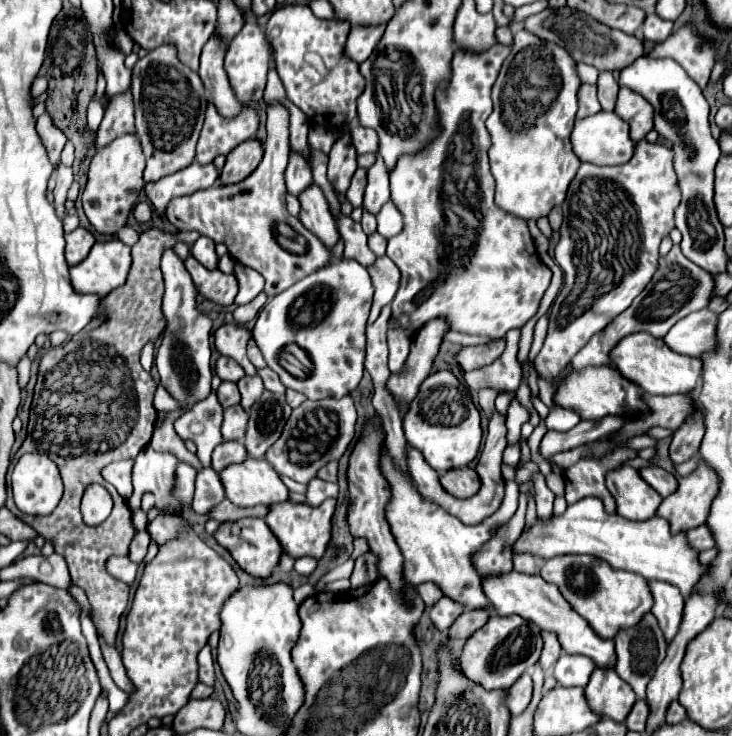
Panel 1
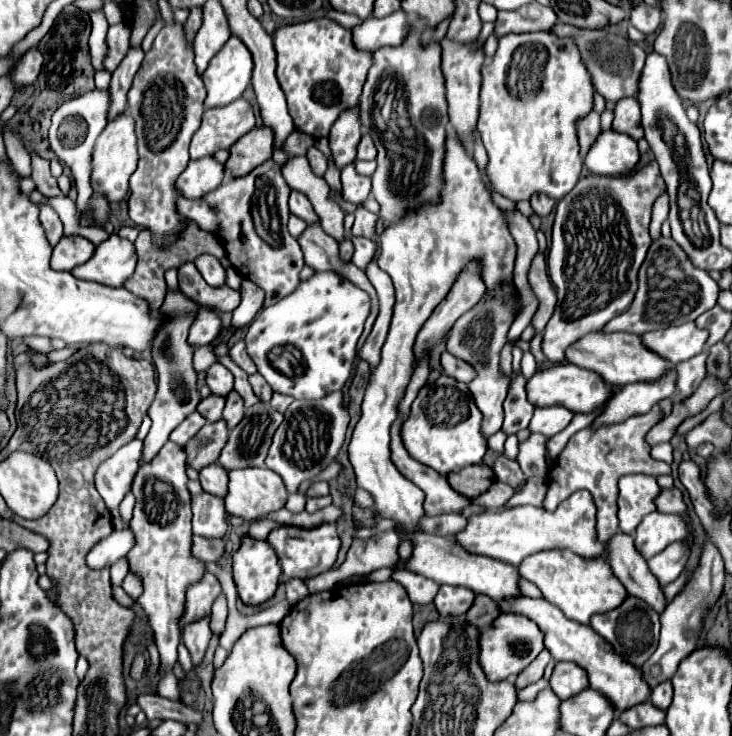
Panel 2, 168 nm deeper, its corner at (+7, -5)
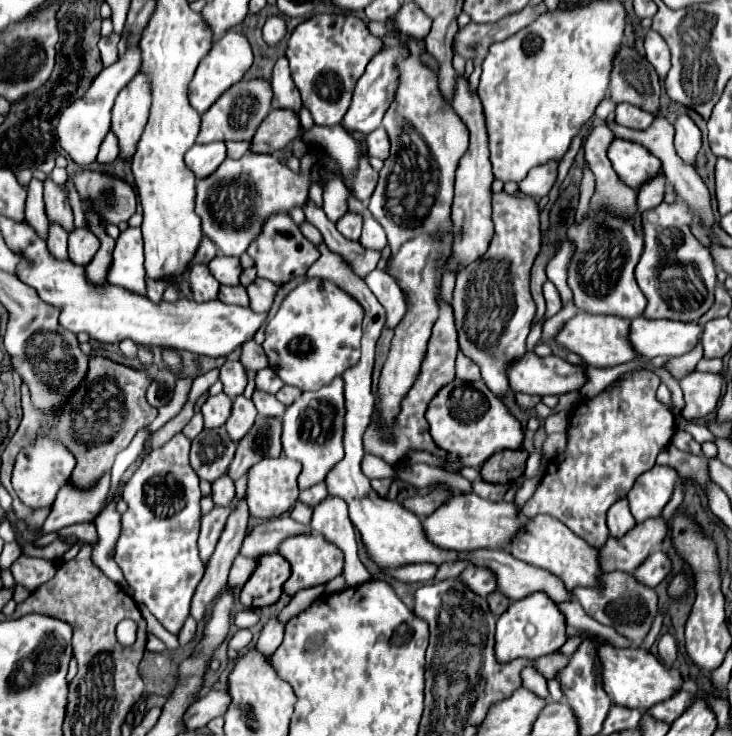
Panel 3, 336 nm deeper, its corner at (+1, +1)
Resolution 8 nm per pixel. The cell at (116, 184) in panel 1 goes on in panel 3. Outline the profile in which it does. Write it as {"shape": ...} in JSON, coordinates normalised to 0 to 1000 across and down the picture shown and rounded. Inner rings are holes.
{"shape":[[[187,101],[160,130],[152,149],[152,177],[163,190],[163,215],[179,220],[184,198],[201,168],[206,122],[198,101]]]}

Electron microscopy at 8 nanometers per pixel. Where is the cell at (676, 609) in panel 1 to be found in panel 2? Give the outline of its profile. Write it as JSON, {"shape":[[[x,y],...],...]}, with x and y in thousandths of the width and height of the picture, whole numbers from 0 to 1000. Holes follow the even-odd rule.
{"shape":[[[843,723],[829,736],[829,758],[837,780],[865,810],[876,810],[892,829],[906,832],[911,823],[903,796],[898,785],[887,777],[884,764],[873,755],[865,739],[865,728],[854,723]]]}

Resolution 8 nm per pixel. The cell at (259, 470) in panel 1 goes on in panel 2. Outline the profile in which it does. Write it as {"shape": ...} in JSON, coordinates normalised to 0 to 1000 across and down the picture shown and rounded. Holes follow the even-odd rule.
{"shape":[[[332,636],[332,639],[318,639],[313,641],[313,668],[307,677],[307,690],[313,698],[327,701],[337,709],[354,707],[365,701],[367,696],[376,696],[389,688],[392,682],[392,663],[387,658],[387,649],[367,639],[367,636]]]}

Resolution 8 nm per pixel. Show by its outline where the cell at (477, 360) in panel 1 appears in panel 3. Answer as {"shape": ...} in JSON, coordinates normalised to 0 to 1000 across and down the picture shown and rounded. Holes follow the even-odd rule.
{"shape":[[[633,478],[624,481],[624,516],[630,516],[630,519],[657,516],[654,497],[649,492],[643,492],[643,486],[638,486]]]}

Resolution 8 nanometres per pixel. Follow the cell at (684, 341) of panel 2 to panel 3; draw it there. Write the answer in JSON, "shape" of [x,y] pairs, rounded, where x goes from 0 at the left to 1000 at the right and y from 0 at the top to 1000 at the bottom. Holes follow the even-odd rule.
{"shape":[[[878,429],[862,435],[859,465],[878,489],[895,484],[933,484],[958,462],[960,443],[952,438],[922,435],[881,435]]]}

